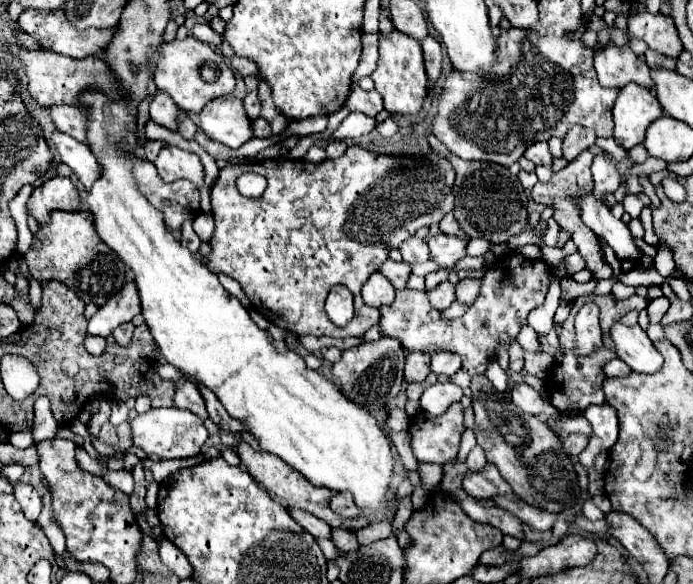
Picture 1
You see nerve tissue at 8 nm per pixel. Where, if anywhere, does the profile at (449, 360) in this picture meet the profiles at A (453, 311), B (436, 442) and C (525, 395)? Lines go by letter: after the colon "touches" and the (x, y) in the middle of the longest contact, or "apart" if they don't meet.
A: apart
B: apart
C: apart

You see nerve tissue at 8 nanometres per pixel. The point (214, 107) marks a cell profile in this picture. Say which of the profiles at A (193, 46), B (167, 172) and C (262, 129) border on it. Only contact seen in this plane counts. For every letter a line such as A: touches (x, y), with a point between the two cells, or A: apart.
A: touches (214, 99)
B: apart
C: touches (251, 128)

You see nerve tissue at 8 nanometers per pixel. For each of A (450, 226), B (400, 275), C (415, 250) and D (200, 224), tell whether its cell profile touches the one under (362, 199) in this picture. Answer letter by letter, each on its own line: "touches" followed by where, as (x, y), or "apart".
A: touches (444, 216)
B: touches (382, 264)
C: touches (405, 240)
D: touches (213, 225)

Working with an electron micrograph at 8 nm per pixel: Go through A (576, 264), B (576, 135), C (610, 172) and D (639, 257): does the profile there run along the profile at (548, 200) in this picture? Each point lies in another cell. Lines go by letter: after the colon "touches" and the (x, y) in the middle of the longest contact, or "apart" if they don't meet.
A: touches (582, 258)
B: touches (578, 155)
C: touches (591, 175)
D: touches (581, 216)

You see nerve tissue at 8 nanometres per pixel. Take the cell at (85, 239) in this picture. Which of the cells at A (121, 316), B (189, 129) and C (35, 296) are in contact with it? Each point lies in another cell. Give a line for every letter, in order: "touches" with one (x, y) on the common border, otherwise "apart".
A: touches (113, 295)
B: apart
C: touches (37, 280)

